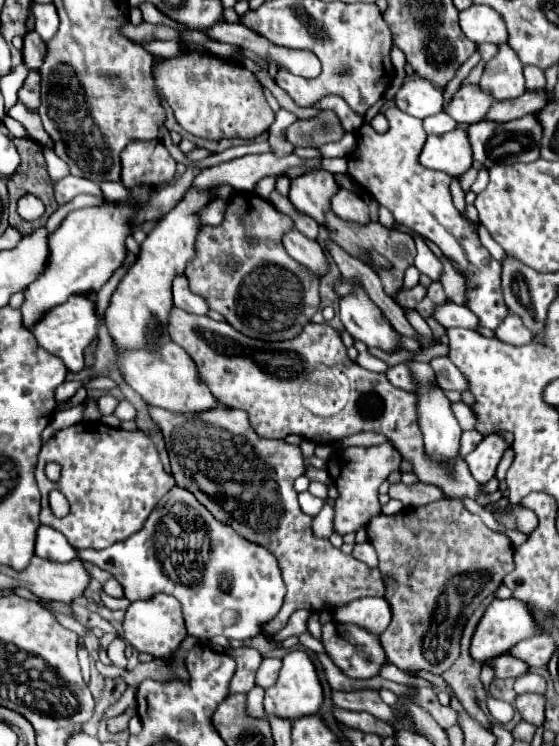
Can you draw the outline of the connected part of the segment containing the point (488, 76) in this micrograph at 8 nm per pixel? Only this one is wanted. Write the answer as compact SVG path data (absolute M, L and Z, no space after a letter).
M498 44L496 56L486 62L480 86L496 100L506 100L512 98L512 80L508 82L508 78L524 78L522 64L508 44Z

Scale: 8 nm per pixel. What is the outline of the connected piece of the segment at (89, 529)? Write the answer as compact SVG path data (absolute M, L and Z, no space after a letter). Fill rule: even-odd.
M78 422L50 438L38 454L36 482L42 494L40 522L64 532L74 548L96 550L126 540L140 530L160 498L176 484L174 478L164 472L158 450L148 434L112 428L104 422ZM48 462L62 466L58 482L46 478L44 468ZM52 490L60 490L68 498L70 514L66 518L52 514L48 506L48 494Z

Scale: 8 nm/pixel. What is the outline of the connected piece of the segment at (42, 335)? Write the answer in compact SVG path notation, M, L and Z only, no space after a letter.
M74 294L62 306L52 308L52 312L48 312L34 326L32 332L40 346L44 346L50 354L62 358L68 370L78 372L84 368L84 350L98 336L98 326L100 326L100 318L96 314L96 296L94 294Z

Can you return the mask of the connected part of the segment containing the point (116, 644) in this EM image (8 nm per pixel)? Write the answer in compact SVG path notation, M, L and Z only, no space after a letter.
M116 638L116 640L108 646L108 658L110 658L110 662L112 662L114 666L118 666L118 668L126 668L124 648L126 648L126 644L124 644L122 638Z

